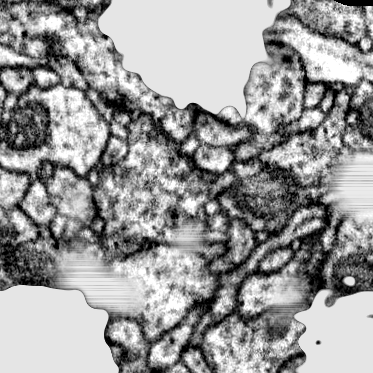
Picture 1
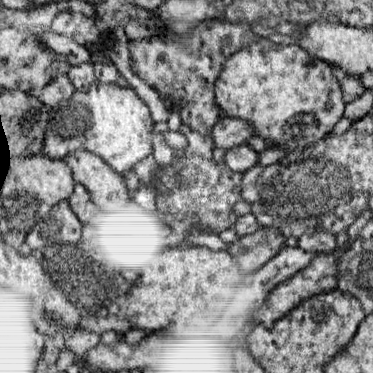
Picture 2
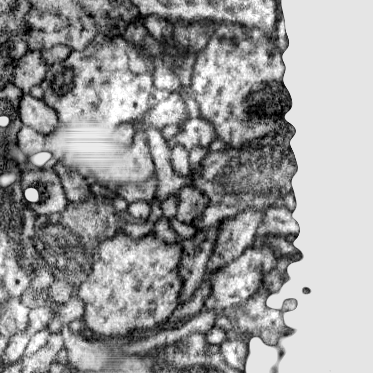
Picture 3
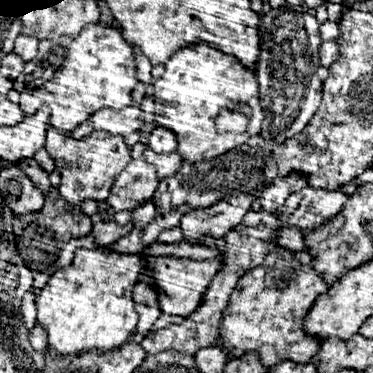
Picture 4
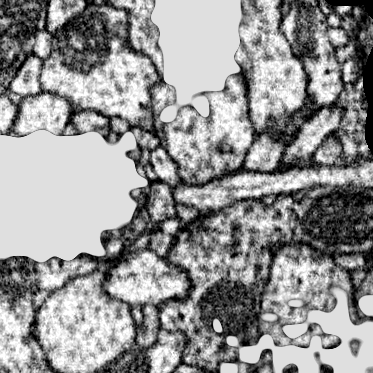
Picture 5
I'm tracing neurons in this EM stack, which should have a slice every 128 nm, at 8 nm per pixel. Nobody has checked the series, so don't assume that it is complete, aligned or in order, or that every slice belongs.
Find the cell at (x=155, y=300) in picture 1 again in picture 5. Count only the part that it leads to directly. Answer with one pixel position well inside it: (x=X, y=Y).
(x=84, y=330)

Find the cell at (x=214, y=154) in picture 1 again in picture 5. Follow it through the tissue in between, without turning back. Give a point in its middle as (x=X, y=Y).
(x=165, y=169)

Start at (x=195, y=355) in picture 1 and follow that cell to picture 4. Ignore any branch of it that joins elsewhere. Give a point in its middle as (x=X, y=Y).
(x=211, y=360)

